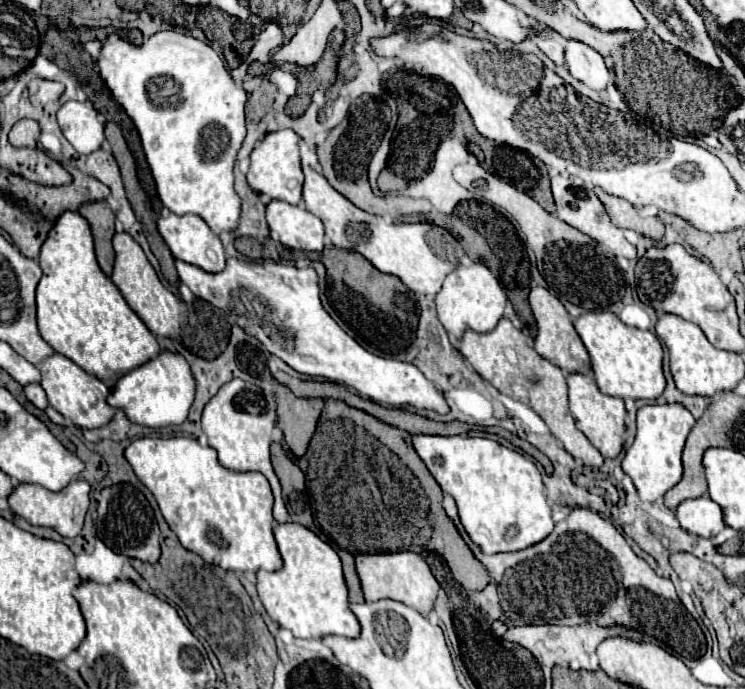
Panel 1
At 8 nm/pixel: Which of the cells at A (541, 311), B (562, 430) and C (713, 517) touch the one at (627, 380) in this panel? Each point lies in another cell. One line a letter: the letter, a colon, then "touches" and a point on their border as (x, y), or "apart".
A: touches (583, 345)
B: apart
C: apart

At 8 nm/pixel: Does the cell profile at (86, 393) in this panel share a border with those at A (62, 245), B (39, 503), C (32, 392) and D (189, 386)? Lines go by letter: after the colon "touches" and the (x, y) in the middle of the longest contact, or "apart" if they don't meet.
A: touches (83, 368)
B: apart
C: touches (45, 393)
D: touches (109, 402)

